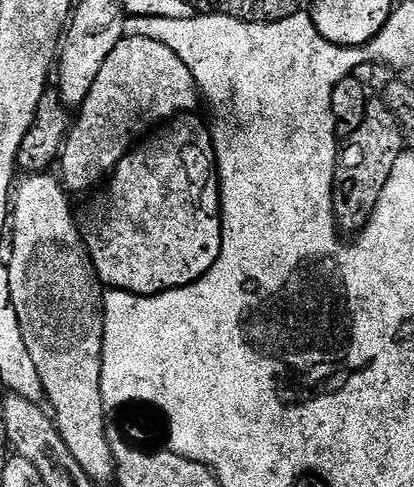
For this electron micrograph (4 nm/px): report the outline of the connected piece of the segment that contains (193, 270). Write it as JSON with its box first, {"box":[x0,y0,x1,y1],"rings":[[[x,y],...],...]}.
{"box":[80,113,222,295],"rings":[[[194,113],[175,115],[149,136],[150,147],[135,146],[134,150],[120,161],[120,165],[116,165],[113,175],[108,180],[110,192],[106,195],[106,207],[90,207],[80,215],[82,238],[86,241],[86,248],[90,250],[98,279],[107,288],[131,291],[133,295],[158,295],[162,291],[170,291],[173,287],[186,287],[196,282],[200,277],[204,277],[204,273],[208,273],[208,269],[212,269],[212,265],[216,265],[216,257],[220,257],[222,244],[222,194],[218,188],[218,162],[214,159],[211,128],[205,122],[202,124],[196,116]]]}

